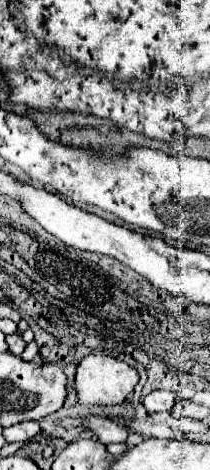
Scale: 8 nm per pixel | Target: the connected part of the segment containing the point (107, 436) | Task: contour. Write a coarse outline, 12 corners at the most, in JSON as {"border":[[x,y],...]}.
{"border":[[63,419],[63,427],[85,425],[103,445],[125,443],[129,433],[115,421]]}

